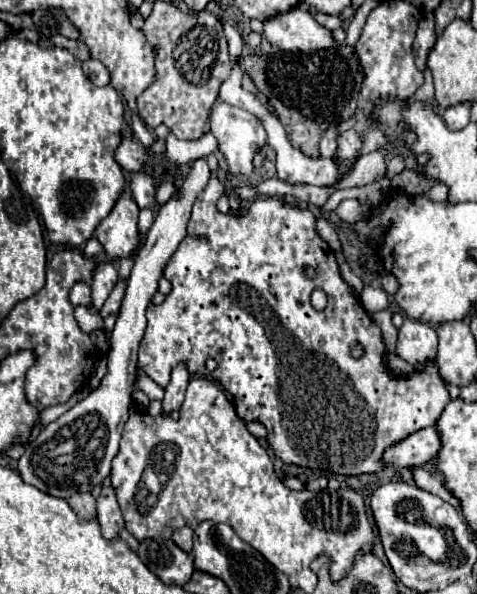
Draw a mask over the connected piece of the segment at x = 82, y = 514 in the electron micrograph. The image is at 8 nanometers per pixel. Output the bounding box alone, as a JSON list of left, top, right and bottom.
[68,493,96,519]

